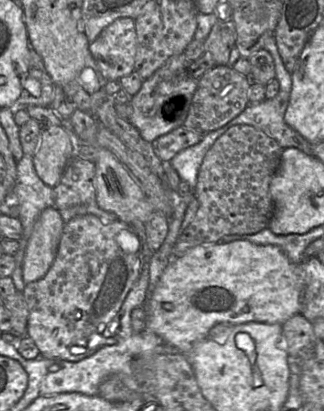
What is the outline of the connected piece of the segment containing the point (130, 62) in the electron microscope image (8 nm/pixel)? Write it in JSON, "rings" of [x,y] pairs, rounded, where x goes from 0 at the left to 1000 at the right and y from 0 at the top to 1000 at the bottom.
{"rings":[[[380,41],[330,63],[275,122],[330,197],[367,195],[417,173],[420,107],[420,51]]]}

